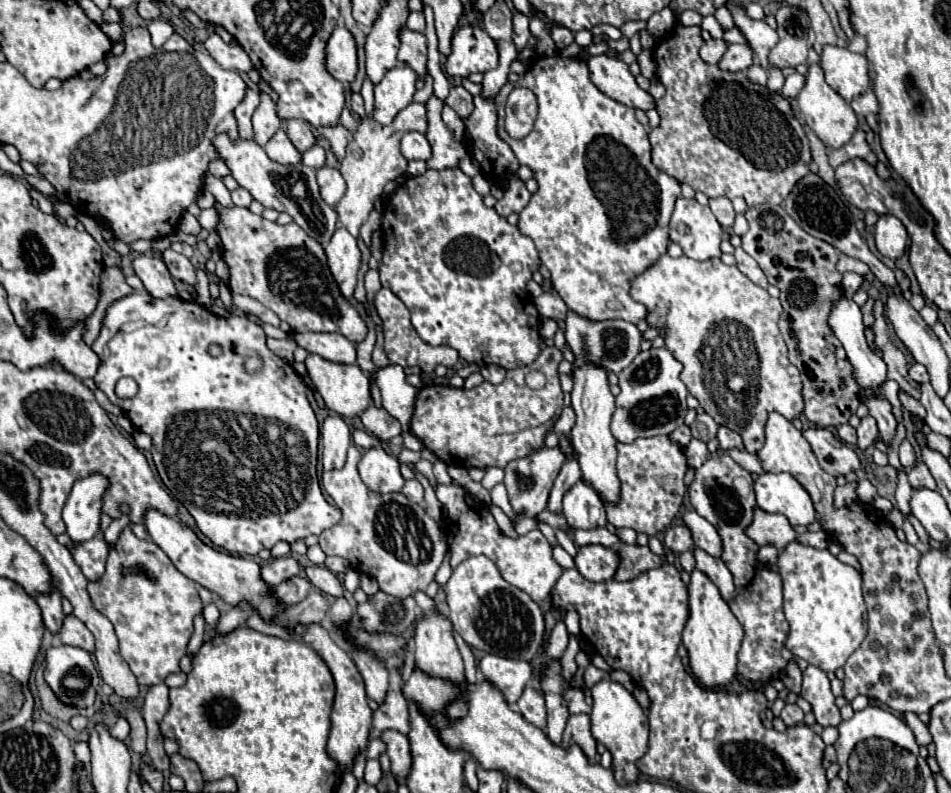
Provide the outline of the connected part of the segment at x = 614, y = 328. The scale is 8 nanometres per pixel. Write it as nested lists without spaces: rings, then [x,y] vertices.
[[[567,311],[565,317],[565,339],[569,349],[573,351],[573,369],[579,369],[583,365],[595,365],[603,367],[607,371],[619,373],[623,371],[641,351],[641,333],[639,329],[623,319],[609,319],[609,321],[591,321],[575,311]]]

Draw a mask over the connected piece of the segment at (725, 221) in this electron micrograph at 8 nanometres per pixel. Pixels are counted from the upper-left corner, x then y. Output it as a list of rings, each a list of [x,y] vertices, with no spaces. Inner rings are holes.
[[[717,197],[717,199],[709,199],[709,207],[713,211],[713,215],[717,217],[717,221],[723,225],[723,227],[731,227],[733,225],[733,219],[735,219],[735,211],[733,211],[733,205],[727,197]]]

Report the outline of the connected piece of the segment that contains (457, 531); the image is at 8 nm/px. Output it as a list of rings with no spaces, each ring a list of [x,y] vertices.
[[[457,481],[451,485],[437,485],[435,493],[449,513],[451,527],[447,527],[446,541],[451,553],[451,567],[457,567],[461,561],[469,559],[469,555],[487,555],[499,567],[503,579],[525,591],[535,603],[543,603],[551,597],[551,591],[561,577],[563,567],[553,561],[549,553],[551,545],[539,529],[533,529],[523,537],[509,539],[499,531],[489,507],[475,501]]]

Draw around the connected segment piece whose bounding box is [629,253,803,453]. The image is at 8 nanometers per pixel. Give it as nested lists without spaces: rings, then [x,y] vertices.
[[[661,255],[641,275],[631,279],[631,297],[647,307],[647,323],[659,329],[665,347],[683,365],[681,381],[699,401],[707,415],[743,437],[745,449],[757,453],[765,443],[765,423],[771,411],[793,421],[803,411],[799,369],[787,359],[787,345],[779,333],[781,303],[765,289],[751,283],[737,267],[721,263],[717,257],[695,261],[685,255],[673,259]]]

